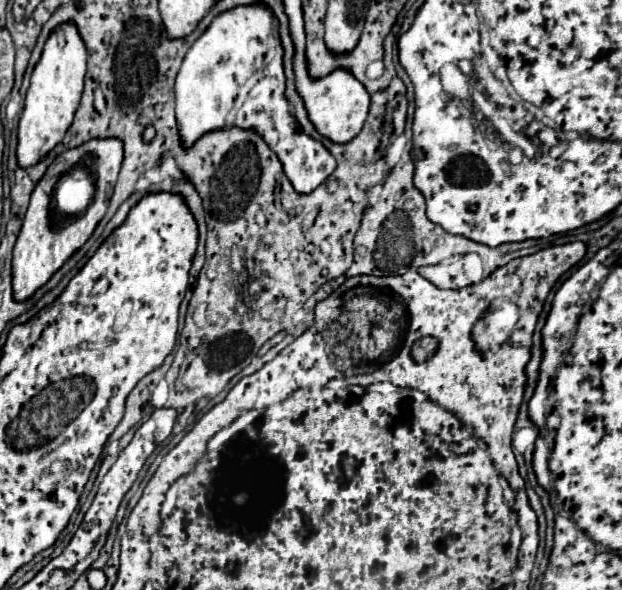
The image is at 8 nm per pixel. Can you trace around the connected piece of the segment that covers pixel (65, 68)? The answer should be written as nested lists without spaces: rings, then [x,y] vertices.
[[[64,24],[56,28],[42,52],[40,62],[34,68],[32,84],[26,94],[26,104],[20,114],[18,124],[18,166],[28,168],[46,158],[46,154],[62,142],[66,128],[70,128],[74,120],[74,112],[78,110],[82,88],[86,74],[86,46],[74,24]]]

